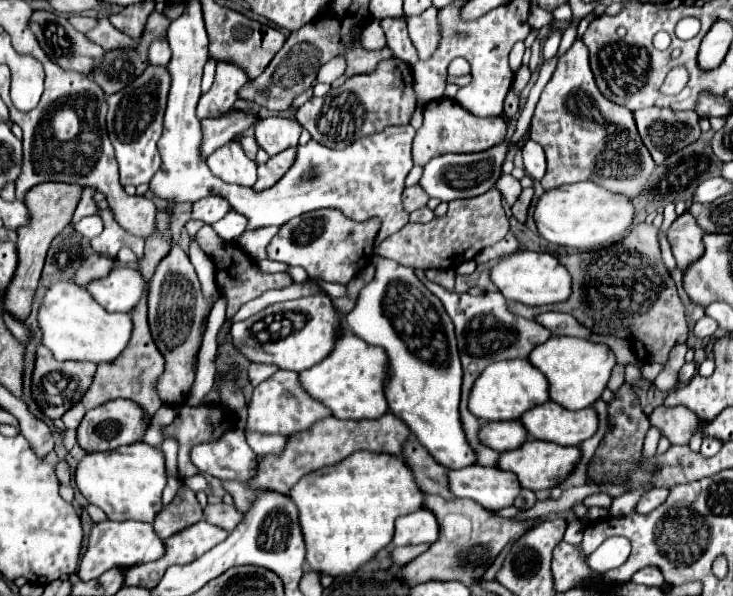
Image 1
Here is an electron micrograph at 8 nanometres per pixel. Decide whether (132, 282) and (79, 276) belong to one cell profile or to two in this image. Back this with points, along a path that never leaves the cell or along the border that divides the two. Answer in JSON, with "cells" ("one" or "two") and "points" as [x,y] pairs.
{"cells":"two","points":[[85,287],[94,279],[106,277],[113,269],[113,266],[116,265]]}

